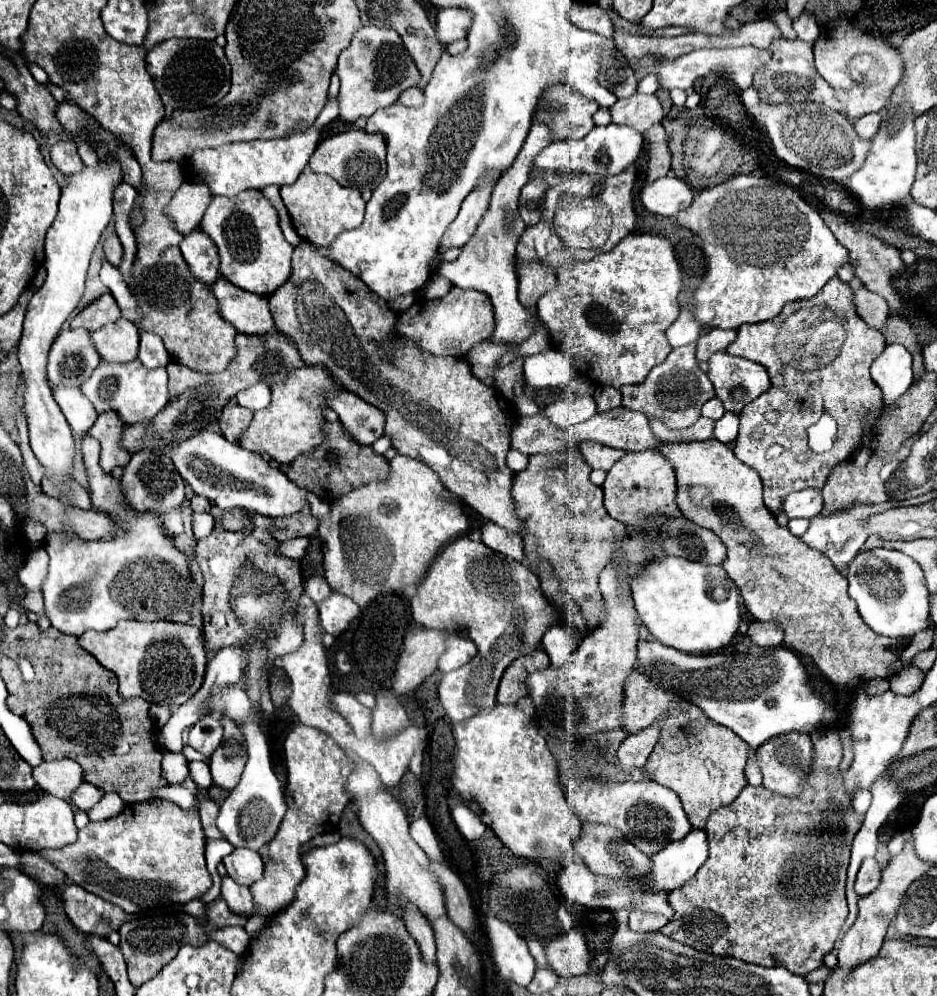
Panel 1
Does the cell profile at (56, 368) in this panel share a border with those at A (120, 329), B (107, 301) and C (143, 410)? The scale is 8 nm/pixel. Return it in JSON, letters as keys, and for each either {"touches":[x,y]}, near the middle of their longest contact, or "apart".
{"A":{"touches":[95,346]},"B":{"touches":[81,327]},"C":{"touches":[91,374]}}

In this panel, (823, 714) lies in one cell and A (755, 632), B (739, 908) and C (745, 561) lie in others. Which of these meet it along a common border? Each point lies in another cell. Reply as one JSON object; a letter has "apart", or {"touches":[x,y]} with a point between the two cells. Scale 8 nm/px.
{"A":{"touches":[767,646]},"B":{"touches":[821,729]},"C":{"touches":[791,648]}}

